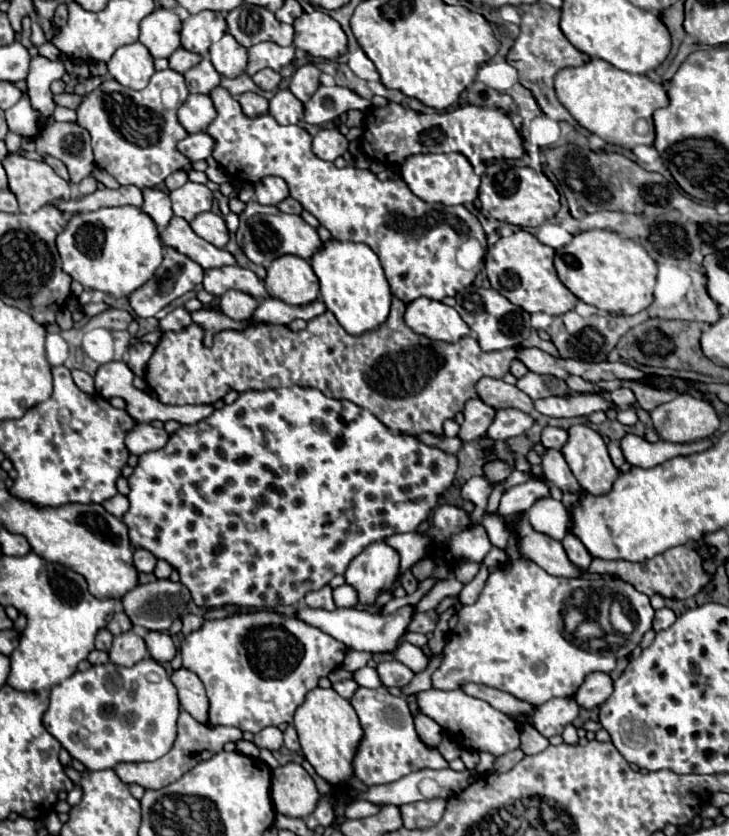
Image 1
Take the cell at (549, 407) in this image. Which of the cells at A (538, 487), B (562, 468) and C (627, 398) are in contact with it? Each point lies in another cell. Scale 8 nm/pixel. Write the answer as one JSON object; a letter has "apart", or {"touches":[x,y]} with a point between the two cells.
{"A":"apart","B":"apart","C":{"touches":[614,403]}}

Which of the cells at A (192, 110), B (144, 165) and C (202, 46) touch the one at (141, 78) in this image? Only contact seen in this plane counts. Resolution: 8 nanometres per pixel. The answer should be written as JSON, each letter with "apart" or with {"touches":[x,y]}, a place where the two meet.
{"A":"apart","B":{"touches":[131,88]},"C":"apart"}

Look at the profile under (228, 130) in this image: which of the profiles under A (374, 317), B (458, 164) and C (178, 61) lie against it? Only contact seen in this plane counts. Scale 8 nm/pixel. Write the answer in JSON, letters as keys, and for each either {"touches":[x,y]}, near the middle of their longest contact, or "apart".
{"A":{"touches":[376,256]},"B":{"touches":[427,200]},"C":"apart"}

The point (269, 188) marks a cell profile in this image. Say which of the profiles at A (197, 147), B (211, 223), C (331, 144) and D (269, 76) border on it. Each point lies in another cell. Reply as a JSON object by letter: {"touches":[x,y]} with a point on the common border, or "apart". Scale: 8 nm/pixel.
{"A":"apart","B":"apart","C":"apart","D":"apart"}

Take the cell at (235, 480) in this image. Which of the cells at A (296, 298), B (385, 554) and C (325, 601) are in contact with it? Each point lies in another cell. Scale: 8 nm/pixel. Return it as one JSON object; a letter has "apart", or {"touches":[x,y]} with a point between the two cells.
{"A":"apart","B":{"touches":[361,552]},"C":{"touches":[312,591]}}

